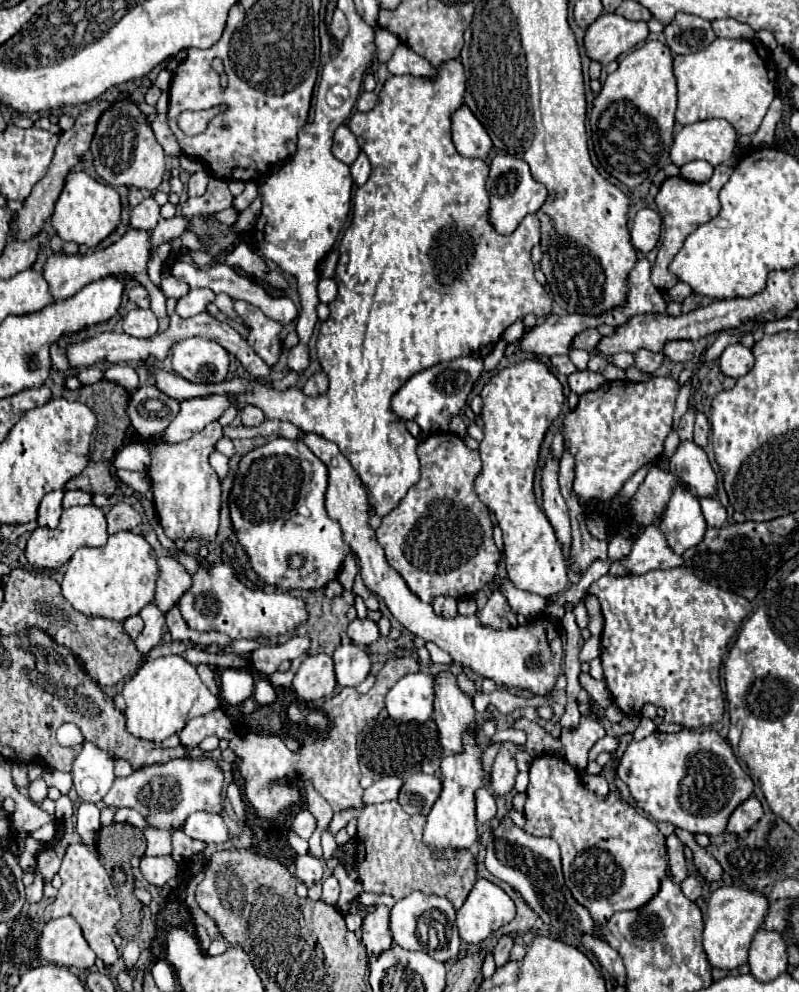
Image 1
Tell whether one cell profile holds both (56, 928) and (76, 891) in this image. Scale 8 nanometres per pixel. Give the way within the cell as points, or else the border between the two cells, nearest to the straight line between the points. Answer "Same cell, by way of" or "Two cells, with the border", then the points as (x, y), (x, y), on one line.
Two cells, with the border (45, 922), (64, 916), (73, 917), (79, 924), (85, 941), (95, 952), (96, 958)

